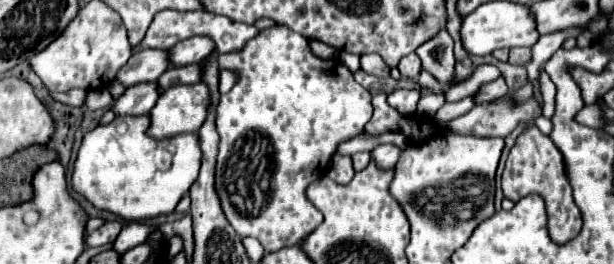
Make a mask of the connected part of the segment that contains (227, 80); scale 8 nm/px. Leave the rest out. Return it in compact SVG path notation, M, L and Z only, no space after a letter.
M222 69L220 71L220 95L226 95L238 83L238 73Z

